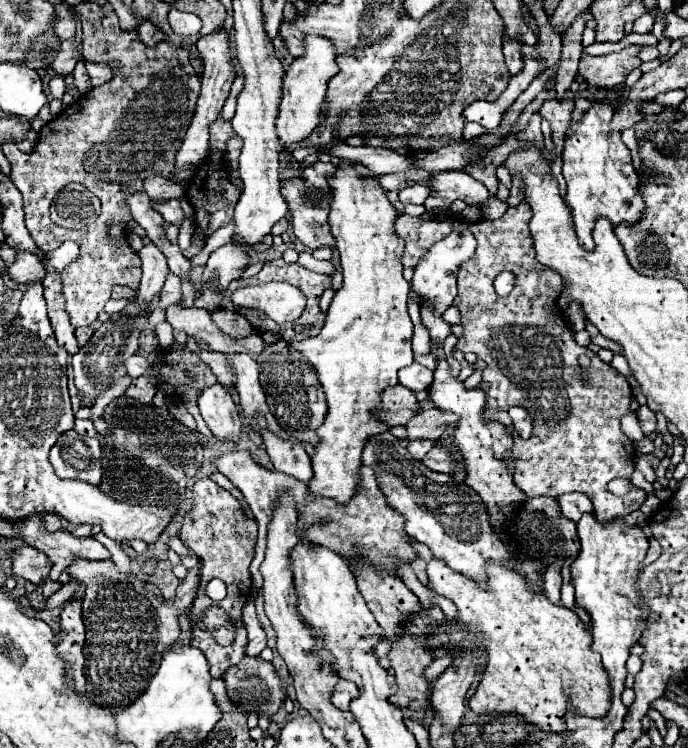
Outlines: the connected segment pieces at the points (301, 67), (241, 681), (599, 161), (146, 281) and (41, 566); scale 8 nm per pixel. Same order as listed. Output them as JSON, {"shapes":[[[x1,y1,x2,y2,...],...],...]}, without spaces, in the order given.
{"shapes":[[[308,36,304,38,304,56,296,58,284,76,284,88,282,88,282,104,280,114,276,118,276,132,280,136,282,146,304,140,320,122,320,108,324,104,326,96,326,84,328,80,338,74,336,56,338,48,332,40,320,38,320,36]],[[244,656,242,662,232,666,232,670,228,670,228,674,224,674,224,682,226,682,228,698,232,698,232,702,236,702,236,706,240,706,240,710,244,710,244,714,256,714,256,716,270,718,278,712,278,708,282,706,282,702,286,698,278,672,274,670,274,666,270,662,264,662,260,656]],[[594,100,590,104,590,108,584,112,584,116,576,122,570,124,570,130,572,134,566,138,564,142,564,150,562,150,562,174,566,178,566,202,568,206,572,208,572,214,574,214,574,228,576,228,576,234,578,234,578,240,580,244,586,248,586,250,592,250,594,248,594,242,592,242,592,228,594,228,594,220,598,216,606,216,614,226,622,224,622,222,628,222,628,224,634,224,640,220,640,214,644,212,644,202,638,194,638,174,632,166,632,156,630,156,630,150,626,148,626,144,622,142,620,138,620,132,612,132,610,130,610,120,614,116,616,108,608,102,600,102,600,100]],[[152,242,143,246,137,252,137,255,142,262,142,280,140,280,140,286,138,286,136,302,146,304,154,294,160,292,160,288,162,288,162,284,164,284,170,270,166,268,164,254]],[[22,544,12,550,12,572,18,578,30,580,34,584,40,584,50,574,50,562,40,554,36,548]]]}

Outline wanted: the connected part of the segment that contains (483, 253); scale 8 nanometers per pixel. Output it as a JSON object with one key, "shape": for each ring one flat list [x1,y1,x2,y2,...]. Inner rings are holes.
{"shape":[[522,202,522,204,516,206,516,208,508,208,508,210,504,212,504,216,498,218,498,220,494,220,494,222,480,220,480,224,478,224,478,236,480,236,480,238,478,238,478,250,476,250,474,258,472,258,468,264,464,262,464,264,460,266,462,272,457,276,458,296,456,296,456,300,454,300,454,306,456,306,456,308,460,310,460,314,462,314,464,334,462,334,462,338,458,338,456,350,460,350,460,352,474,352,480,360,486,362,482,382,478,384,478,388,482,388,482,390,486,392,486,400,488,400,486,418,488,418,488,420,498,420,498,422,502,422,508,430,512,430,514,444,512,444,512,450,510,450,510,458,506,458,504,462,506,462,506,464,514,464,514,474,512,474,512,476,514,476,514,484,516,484,528,498,534,498,534,496,552,496,552,498,558,498,558,496,562,496,562,494,566,494,566,492,582,492,582,494,586,494,586,496,592,500,596,518,612,520,612,518,616,518,616,516,626,516,626,514,638,510,638,506,646,500,646,492,644,492,644,490,638,490,638,488,632,488,632,492,628,492,628,494,624,494,624,496,614,496,614,494,606,488,606,484,608,484,610,480,614,480,614,478,630,478,630,476,634,474,634,444,632,444,632,440,630,440,630,438,622,432,622,428,620,428,620,418,632,412,632,410,630,410,632,392,630,392,630,386,628,386,626,378,624,378,618,370,614,370,610,364,604,364,594,352,590,352,588,348,582,348,582,346,578,346,578,344,574,342,574,332,570,330,570,324,566,322,566,318,562,316,562,312,560,312,558,306,556,306,558,294,560,294,560,290,562,290,562,278,560,278,552,268,546,268,546,266,538,264,536,258,534,258,534,246,532,246,532,238,530,238,530,230,528,230,528,220,530,220,530,216,532,216,532,210,528,208,526,202],[502,270,510,270,510,272,514,272,514,276,516,276,514,290,512,290,506,298,496,296,494,286,492,286,494,276,496,276,498,272,502,272],[580,354,586,354,586,356,592,358,592,366,588,368,588,384,582,384,582,382,580,382,580,374,584,374,584,372,580,370,580,366,578,366,578,356,580,356],[512,406,522,406,522,408,526,408,528,414,530,414,530,418,534,420,534,422,532,422,532,426,534,426,534,428,532,428,532,436,530,436,528,440,520,438,520,436,514,432,514,428,512,428,512,422,510,422,510,418,508,418,508,408,512,408]]}

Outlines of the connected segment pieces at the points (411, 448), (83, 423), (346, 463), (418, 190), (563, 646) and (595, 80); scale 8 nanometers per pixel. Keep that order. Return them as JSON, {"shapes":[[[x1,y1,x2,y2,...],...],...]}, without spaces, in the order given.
{"shapes":[[[412,440,412,442,408,442,408,452,412,454,412,458,416,458,416,460,420,460,420,458,424,458,428,452,430,452,430,448,434,446,434,442,432,440]],[[76,420,76,422,74,422,74,430,76,430,78,434,82,434,82,436,92,436,92,438,96,438,96,430,94,430,92,420]],[[348,160,338,166,338,172,328,176,332,182,332,206,330,206,330,228,336,240,336,250,340,252,344,282,342,288,334,294,332,304,328,308,328,320,318,336,306,338,304,342,294,342,292,346,300,350,318,370,318,380,324,388,328,400,328,416,324,426,318,428,320,444,316,446,316,454,312,458,314,478,308,484,312,494,330,496,338,502,348,502,354,494,360,470,360,456,366,440,374,434,386,432,388,426,376,418,372,418,372,410,380,406,380,392,386,386,398,384,398,370,412,364,412,320,406,310,406,300,410,292,410,284,402,276,402,250,404,242,394,234,394,220,398,216,396,208,388,202,386,192,374,180,374,174,364,176,358,174]],[[414,184,407,186,399,193,399,201,403,204,416,204,422,205,426,198,429,196,430,189,427,186]],[[432,558,426,566,428,586,438,594,454,600,458,608,458,616,454,620,444,618,430,636,426,636,424,646,428,650,448,648,450,654,462,652,462,644,474,640,478,648,486,654,486,668,482,672,482,682,478,684,474,696,468,700,468,706,478,712,516,712,522,714,528,722,536,724,546,732,564,732,566,710,584,716,604,716,610,706,610,684,608,674,602,668,600,656,592,652,592,634,584,628,582,620,568,608,552,604,544,592,532,592,528,580,522,574,516,574,510,566,500,562,486,562,486,588,472,582,472,578,464,574,454,574,446,562,440,558]],[[628,46,620,52,612,52,612,54,604,54,604,56,582,54,578,74,590,86,620,88,620,84,624,84,626,76,642,64,638,58,638,50,640,50,638,46]]]}

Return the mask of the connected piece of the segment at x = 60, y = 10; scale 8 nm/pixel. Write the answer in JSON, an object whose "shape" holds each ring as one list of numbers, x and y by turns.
{"shape":[[66,4,56,6,54,34,60,36,62,40,68,40,68,38,74,36,74,30,76,30,76,24,74,24,74,18,72,18,72,10,70,10,70,6,66,6]]}

